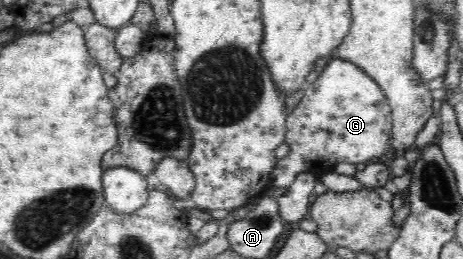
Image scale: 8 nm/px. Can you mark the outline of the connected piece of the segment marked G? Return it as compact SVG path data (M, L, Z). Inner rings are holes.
M331 57L321 71L310 80L304 88L304 96L296 108L286 115L285 142L290 153L278 160L271 173L271 183L276 188L291 185L296 173L312 171L319 175L322 171L331 170L337 162L366 164L376 161L387 152L392 152L389 143L391 125L391 108L383 90L358 65L342 57Z

